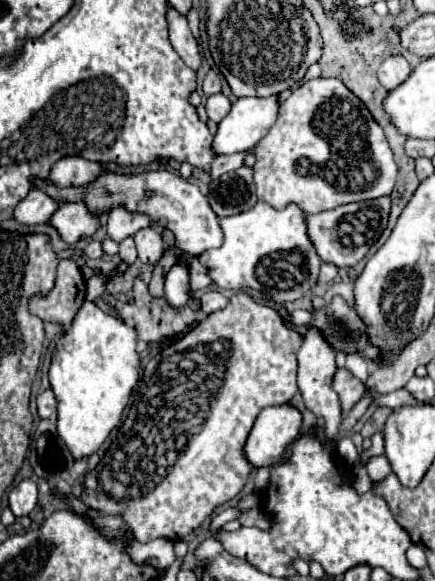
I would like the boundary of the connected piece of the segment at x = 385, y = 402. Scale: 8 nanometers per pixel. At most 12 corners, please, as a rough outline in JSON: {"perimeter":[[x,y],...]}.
{"perimeter":[[407,391],[377,395],[373,403],[379,407],[403,407],[415,403]]}

